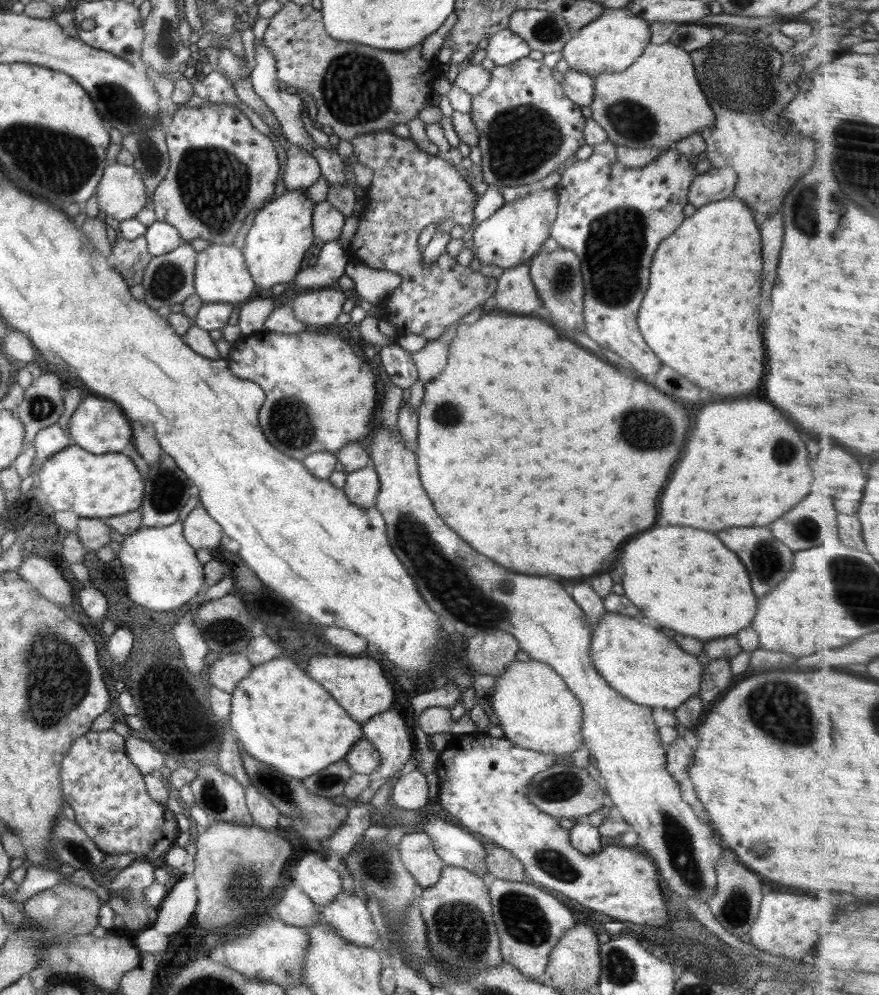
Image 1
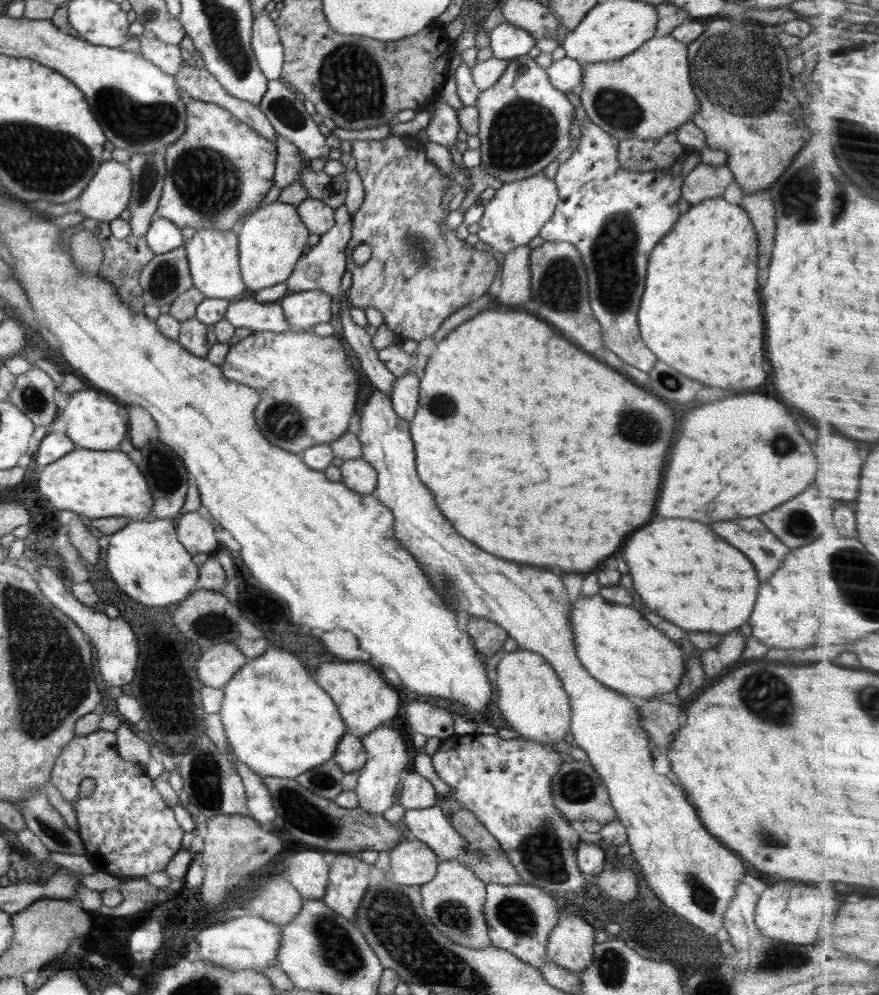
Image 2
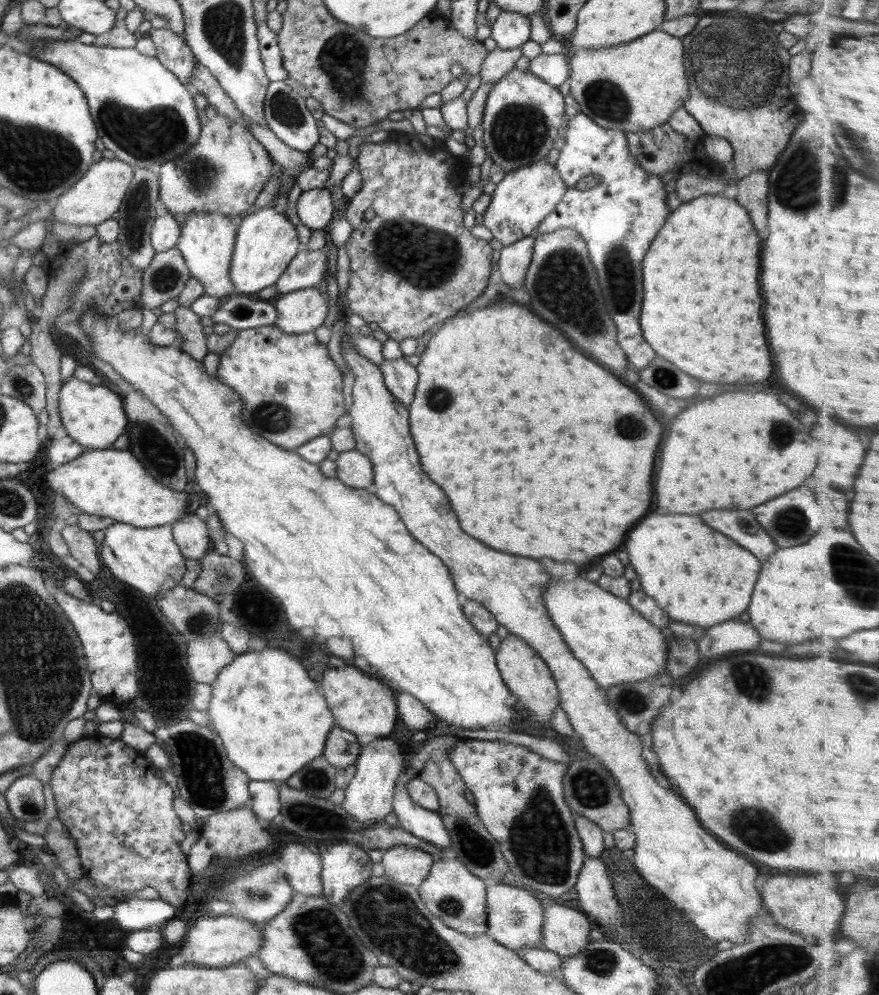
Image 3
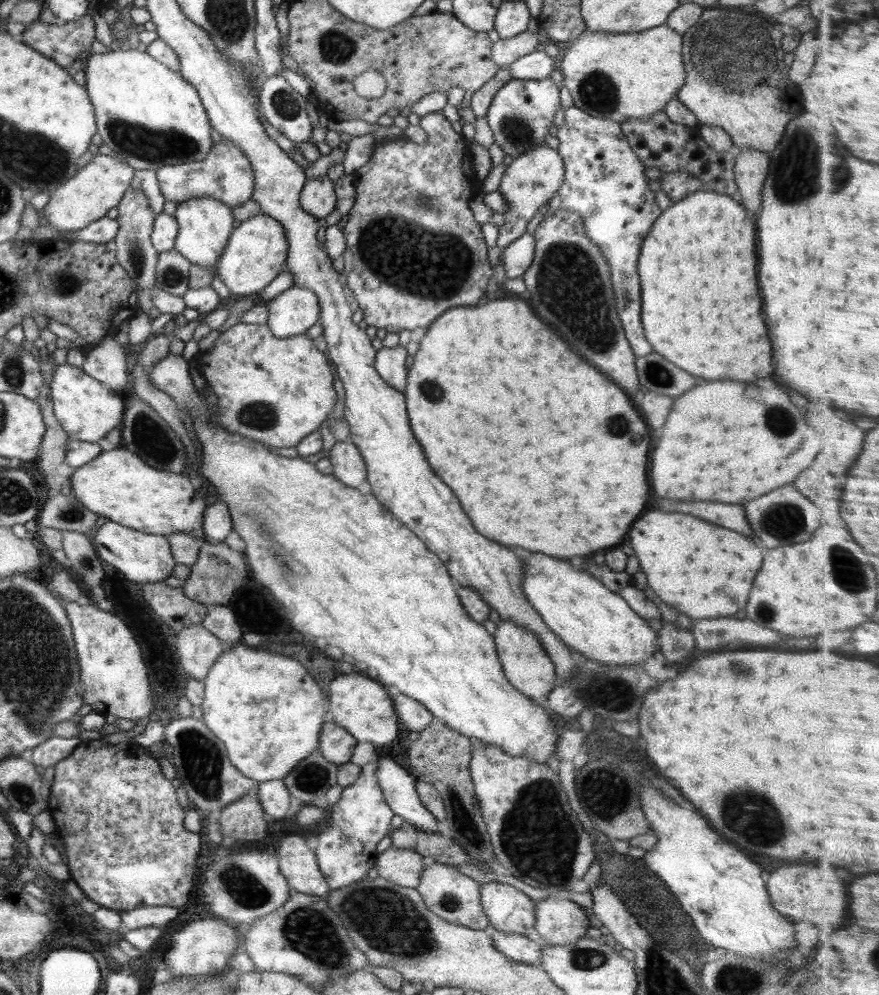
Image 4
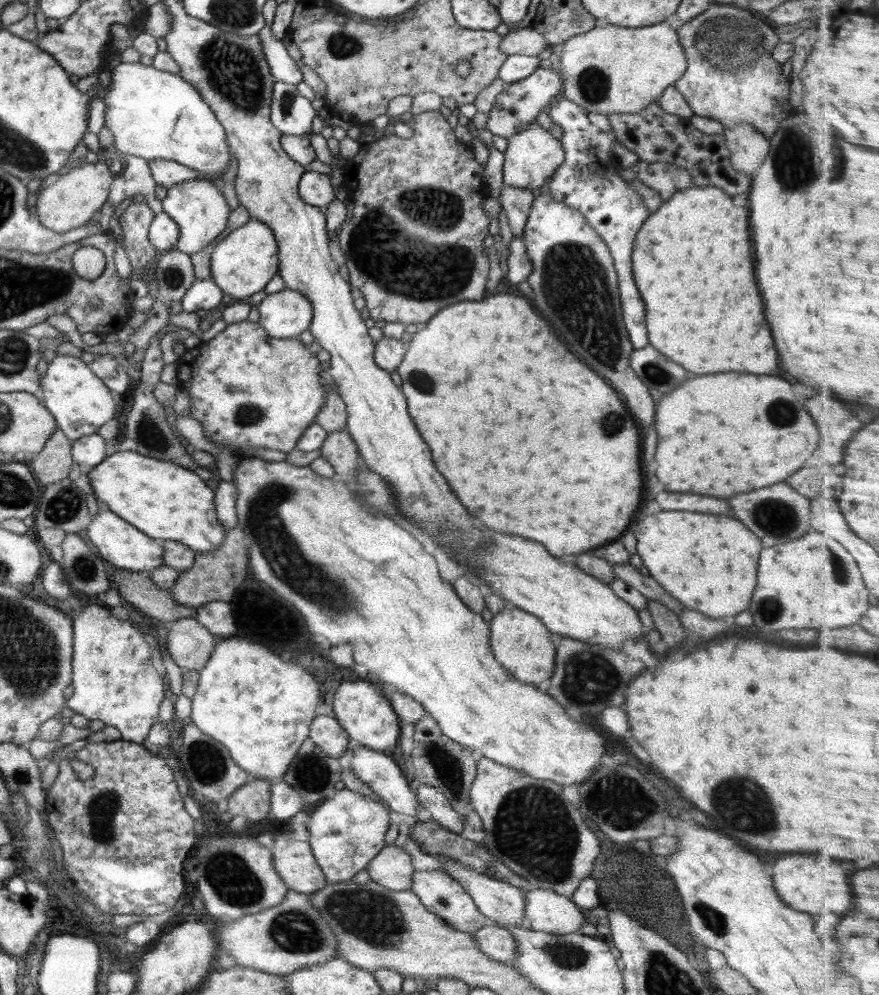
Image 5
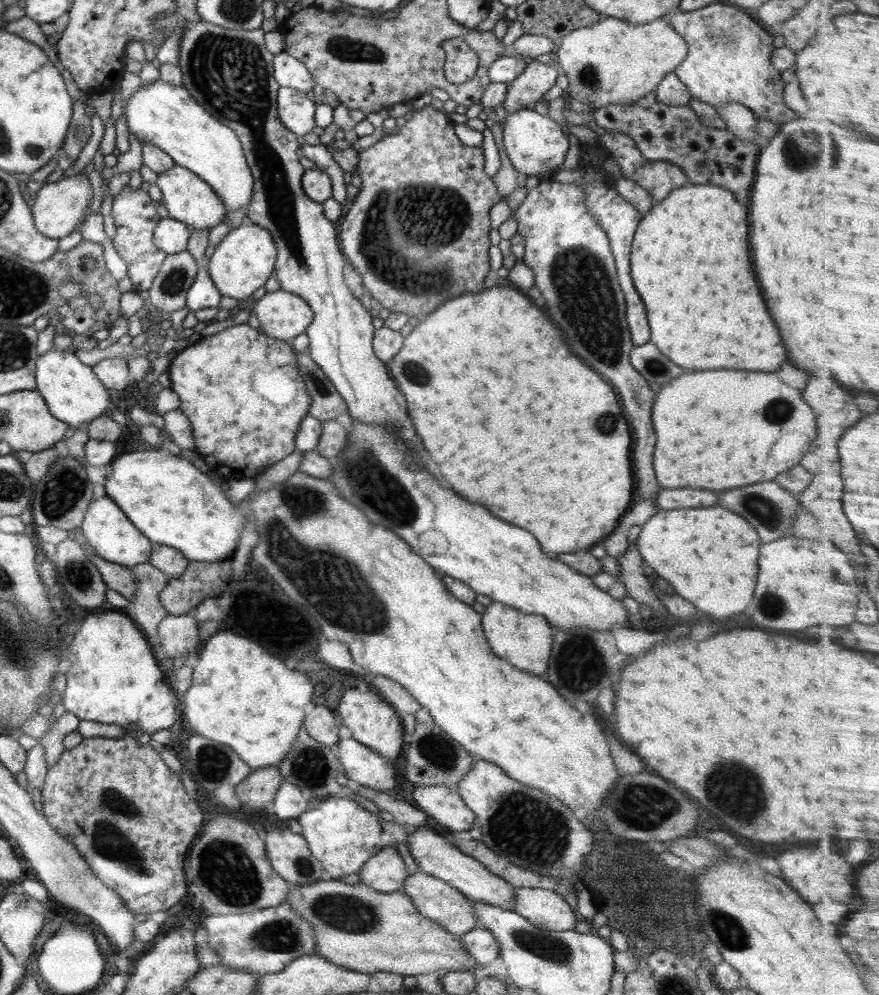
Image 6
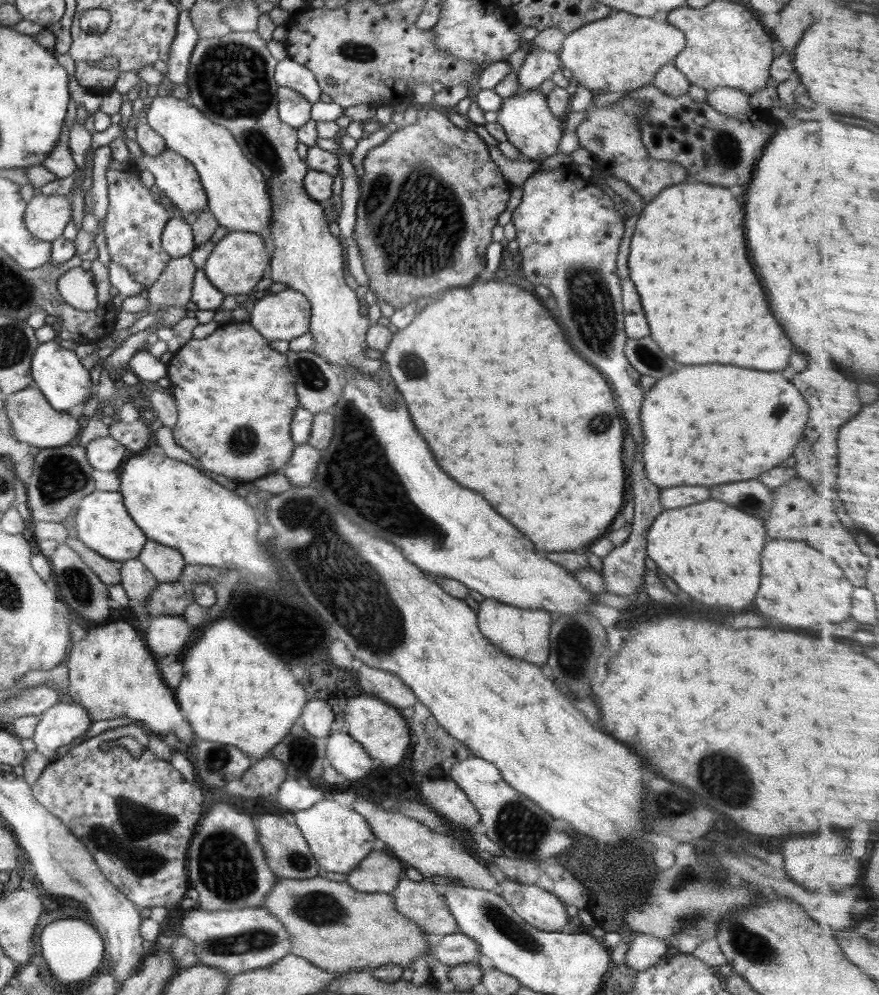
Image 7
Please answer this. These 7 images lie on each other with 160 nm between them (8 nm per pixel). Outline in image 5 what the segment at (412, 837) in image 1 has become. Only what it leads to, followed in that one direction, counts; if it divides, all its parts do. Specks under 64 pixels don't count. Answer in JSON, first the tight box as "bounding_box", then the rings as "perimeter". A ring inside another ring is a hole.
{"bounding_box":[366,845,413,890],"perimeter":[[[388,845],[375,856],[366,868],[372,881],[390,890],[411,890],[413,874],[412,858],[403,847]]]}

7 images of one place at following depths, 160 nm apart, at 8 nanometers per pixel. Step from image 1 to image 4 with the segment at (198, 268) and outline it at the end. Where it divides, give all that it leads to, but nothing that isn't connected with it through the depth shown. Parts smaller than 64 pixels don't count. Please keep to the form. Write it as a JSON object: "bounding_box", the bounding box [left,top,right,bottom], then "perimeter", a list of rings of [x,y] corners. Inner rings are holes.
{"bounding_box":[174,196,241,309],"perimeter":[[[198,196],[177,203],[177,209],[174,214],[177,223],[179,224],[178,234],[175,238],[175,249],[184,258],[187,258],[191,264],[205,266],[213,270],[213,279],[209,284],[220,296],[220,304],[216,309],[222,308],[222,305],[241,300],[241,295],[234,294],[222,281],[217,273],[217,262],[223,250],[226,248],[226,243],[233,231],[232,224],[235,218],[233,217],[233,209],[228,205],[220,202],[217,198],[211,196]]]}

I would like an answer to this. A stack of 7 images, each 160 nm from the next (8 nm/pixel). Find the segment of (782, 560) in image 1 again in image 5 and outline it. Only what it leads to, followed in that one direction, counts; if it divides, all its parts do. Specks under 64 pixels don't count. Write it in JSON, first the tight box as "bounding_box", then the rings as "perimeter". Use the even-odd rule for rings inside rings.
{"bounding_box":[654,492,730,516],"perimeter":[[[660,492],[654,500],[658,500],[662,510],[694,510],[702,514],[726,514],[730,516],[726,500],[708,498],[700,494],[678,494],[678,492]]]}

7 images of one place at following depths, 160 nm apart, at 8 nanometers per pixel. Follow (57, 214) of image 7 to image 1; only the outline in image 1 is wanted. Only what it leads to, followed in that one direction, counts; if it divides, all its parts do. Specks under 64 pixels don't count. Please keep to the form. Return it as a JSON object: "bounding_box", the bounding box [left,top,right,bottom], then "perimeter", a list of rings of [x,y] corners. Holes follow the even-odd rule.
{"bounding_box":[95,161,147,222],"perimeter":[[[110,161],[103,171],[95,193],[99,210],[122,222],[142,212],[147,201],[142,178],[132,165]]]}

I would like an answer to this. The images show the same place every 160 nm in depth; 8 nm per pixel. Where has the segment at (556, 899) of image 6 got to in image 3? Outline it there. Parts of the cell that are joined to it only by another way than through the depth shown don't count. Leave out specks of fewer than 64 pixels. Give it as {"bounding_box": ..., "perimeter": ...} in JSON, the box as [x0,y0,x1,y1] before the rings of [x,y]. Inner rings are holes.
{"bounding_box":[541,902,592,958],"perimeter":[[[559,902],[545,903],[544,922],[542,929],[543,939],[541,940],[546,950],[555,952],[561,958],[568,958],[582,952],[592,938],[590,937],[590,922],[587,914],[582,910],[577,911]]]}

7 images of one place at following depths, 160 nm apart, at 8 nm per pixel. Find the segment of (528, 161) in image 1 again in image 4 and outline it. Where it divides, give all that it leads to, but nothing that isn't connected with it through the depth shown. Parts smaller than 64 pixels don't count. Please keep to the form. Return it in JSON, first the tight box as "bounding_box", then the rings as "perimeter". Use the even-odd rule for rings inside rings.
{"bounding_box":[485,78,561,158],"perimeter":[[[551,78],[512,79],[495,94],[485,117],[492,129],[494,142],[505,154],[516,158],[545,141],[550,125],[559,121],[561,110],[560,88]]]}

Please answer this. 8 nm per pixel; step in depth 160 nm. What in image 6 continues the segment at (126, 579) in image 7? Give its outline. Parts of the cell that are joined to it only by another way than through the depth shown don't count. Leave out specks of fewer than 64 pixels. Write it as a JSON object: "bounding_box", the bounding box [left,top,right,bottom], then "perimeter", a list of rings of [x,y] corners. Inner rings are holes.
{"bounding_box":[129,563,170,654],"perimeter":[[[149,563],[138,564],[132,569],[136,582],[136,595],[134,601],[129,603],[133,608],[133,616],[130,618],[143,632],[154,653],[160,654],[163,648],[157,635],[158,625],[168,612],[160,604],[159,595],[170,578]]]}

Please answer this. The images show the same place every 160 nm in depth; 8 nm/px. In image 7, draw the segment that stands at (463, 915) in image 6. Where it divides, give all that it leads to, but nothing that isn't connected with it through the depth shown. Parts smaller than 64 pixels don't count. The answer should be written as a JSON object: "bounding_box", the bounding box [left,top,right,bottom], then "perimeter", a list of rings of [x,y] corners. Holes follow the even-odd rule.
{"bounding_box":[391,875,459,938],"perimeter":[[[403,875],[391,895],[395,900],[395,909],[415,922],[430,938],[459,932],[445,898],[438,894],[431,881],[414,881]]]}

